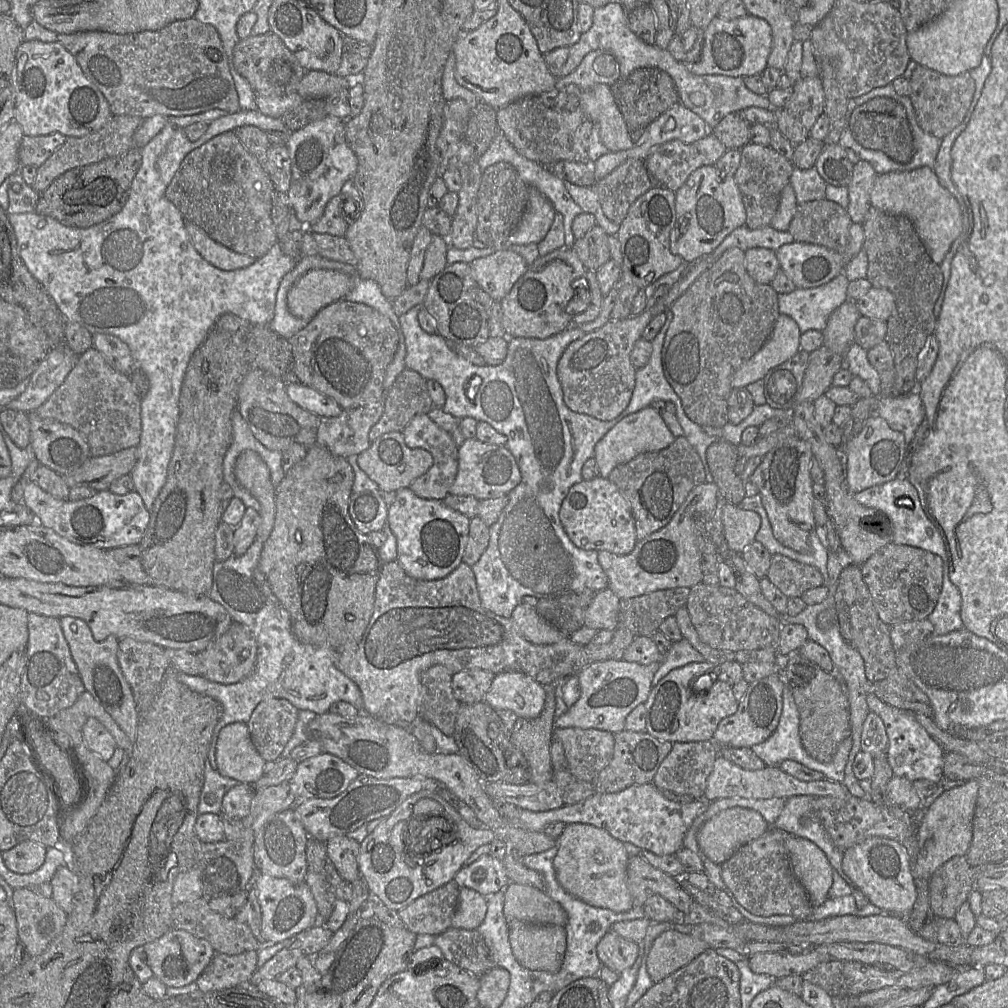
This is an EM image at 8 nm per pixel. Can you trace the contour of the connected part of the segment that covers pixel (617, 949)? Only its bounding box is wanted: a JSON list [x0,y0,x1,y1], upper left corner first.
[596,931,639,974]

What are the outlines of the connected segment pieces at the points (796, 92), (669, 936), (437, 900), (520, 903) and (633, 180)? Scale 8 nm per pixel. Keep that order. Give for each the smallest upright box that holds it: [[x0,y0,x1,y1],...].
[[774,77,824,144],[646,929,708,984],[398,880,459,935],[504,883,568,927],[595,159,660,225]]

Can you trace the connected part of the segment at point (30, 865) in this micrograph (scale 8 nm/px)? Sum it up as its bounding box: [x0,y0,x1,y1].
[2,840,47,874]

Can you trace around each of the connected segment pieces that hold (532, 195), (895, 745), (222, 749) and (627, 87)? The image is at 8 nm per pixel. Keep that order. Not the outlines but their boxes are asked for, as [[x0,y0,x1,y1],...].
[[507,188,556,245],[866,693,945,783],[216,723,266,785],[612,67,680,144]]

